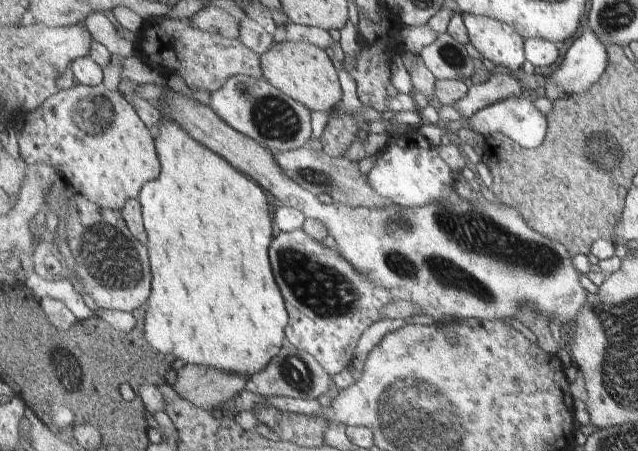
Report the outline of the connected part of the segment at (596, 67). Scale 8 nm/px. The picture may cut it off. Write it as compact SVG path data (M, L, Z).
M588 29L573 41L559 68L540 80L563 89L566 92L564 99L586 95L602 78L609 64L608 47L592 29Z

